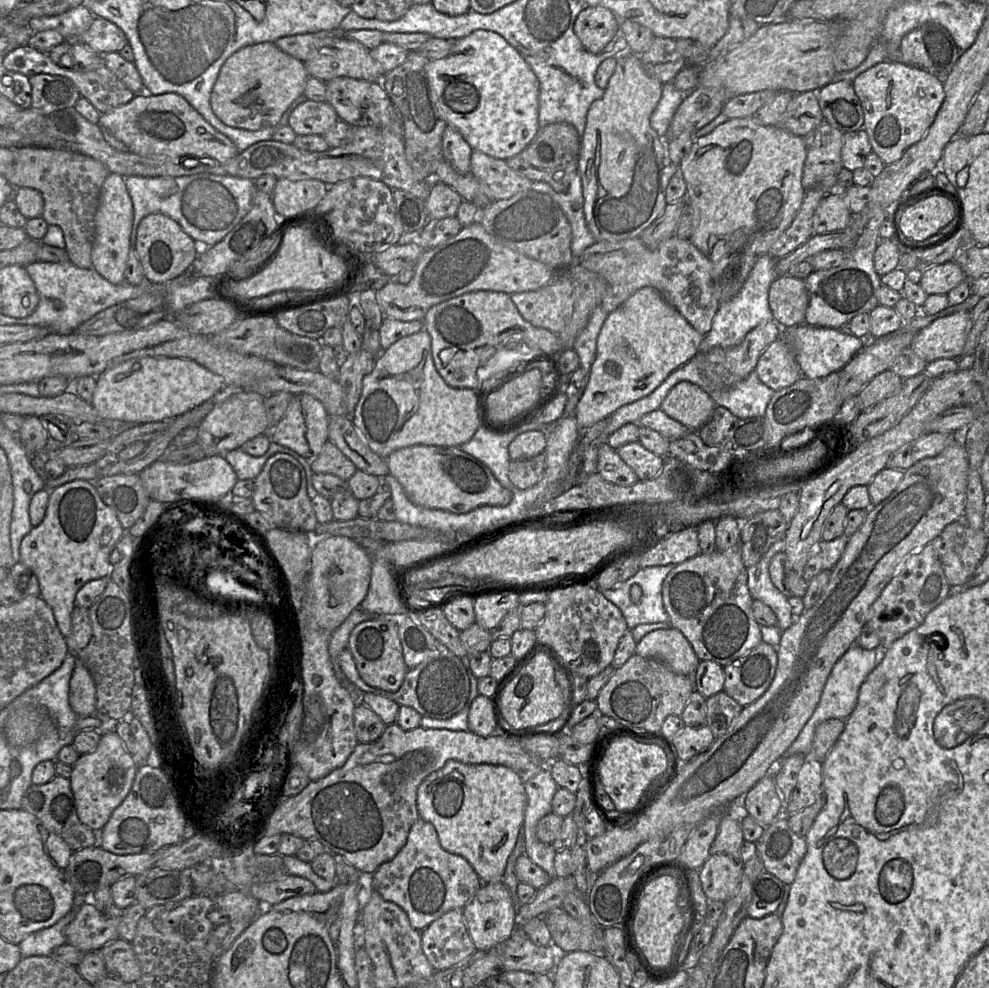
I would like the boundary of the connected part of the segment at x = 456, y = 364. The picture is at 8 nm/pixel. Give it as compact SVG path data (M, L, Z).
M474 291L451 298L432 306L423 322L424 329L431 336L435 367L443 380L453 388L475 390L485 380L502 375L538 352L557 357L562 351L558 335L524 320L510 295L505 292Z

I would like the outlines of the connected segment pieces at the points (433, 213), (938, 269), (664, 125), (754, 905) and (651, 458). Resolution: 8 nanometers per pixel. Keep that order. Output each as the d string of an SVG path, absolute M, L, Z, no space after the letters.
M437 181L431 185L430 194L426 200L428 219L455 217L463 201L463 198L454 188L442 181Z
M950 260L925 269L919 285L927 295L947 295L950 290L966 279L966 274L960 265Z
M672 82L663 84L661 98L650 117L652 128L661 138L666 138L670 123L685 96Z
M763 871L754 881L747 914L760 919L774 914L782 900L784 883L775 875Z
M639 442L624 444L616 450L620 458L634 471L639 480L654 479L661 471L664 458L660 457Z

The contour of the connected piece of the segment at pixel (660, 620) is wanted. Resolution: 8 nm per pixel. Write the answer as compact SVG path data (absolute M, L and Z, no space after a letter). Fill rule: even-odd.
M668 564L665 566L640 568L634 576L630 577L625 582L615 584L613 588L601 591L607 600L620 609L636 643L651 631L673 628L663 604L662 585L666 576L675 566L675 564ZM635 584L642 588L642 597L638 603L633 603L629 596L631 586Z

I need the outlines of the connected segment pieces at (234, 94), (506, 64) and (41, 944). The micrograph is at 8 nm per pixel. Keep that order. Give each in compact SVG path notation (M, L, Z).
M274 42L246 46L232 54L221 67L210 105L228 126L251 131L276 127L283 113L303 94L308 77L304 62L283 52Z
M479 29L456 39L446 56L427 63L426 73L440 116L462 134L472 149L508 160L522 152L537 135L539 80L522 55L500 34Z
M75 895L70 911L50 927L28 935L18 946L22 958L29 956L50 956L53 950L66 944L65 929L76 917L81 906L86 902L85 895Z

